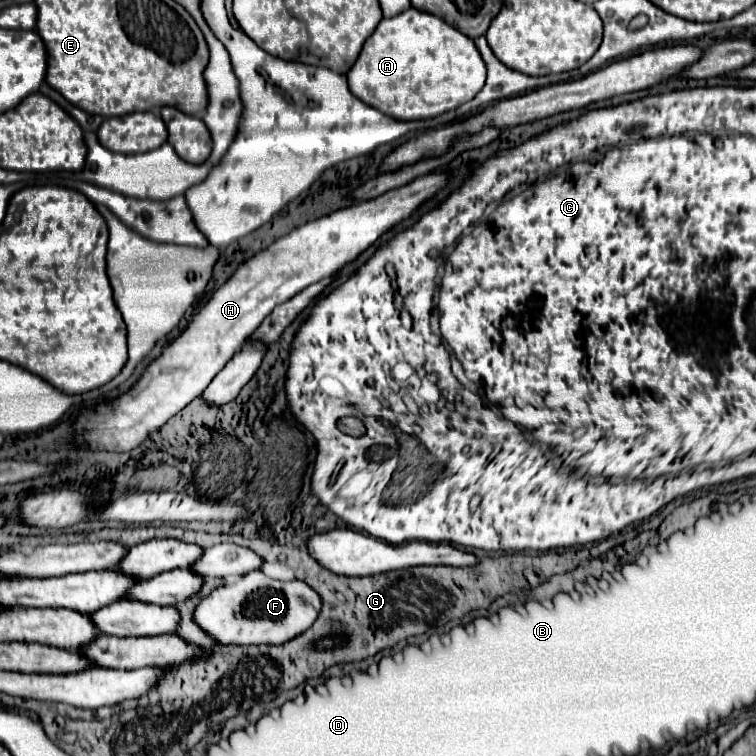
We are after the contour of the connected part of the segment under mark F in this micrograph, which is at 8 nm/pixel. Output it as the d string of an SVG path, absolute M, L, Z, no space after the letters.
M261 571L213 589L193 611L193 621L219 645L283 645L307 631L321 611L319 595L303 581L275 581Z

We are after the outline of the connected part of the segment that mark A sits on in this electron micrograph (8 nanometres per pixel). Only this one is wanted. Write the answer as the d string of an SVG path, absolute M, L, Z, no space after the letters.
M411 7L397 17L383 19L377 25L375 33L365 41L359 59L347 73L347 81L351 93L363 103L379 109L389 117L401 121L415 121L437 117L471 101L485 85L485 63L469 37L447 25L443 19L429 13L421 13Z

